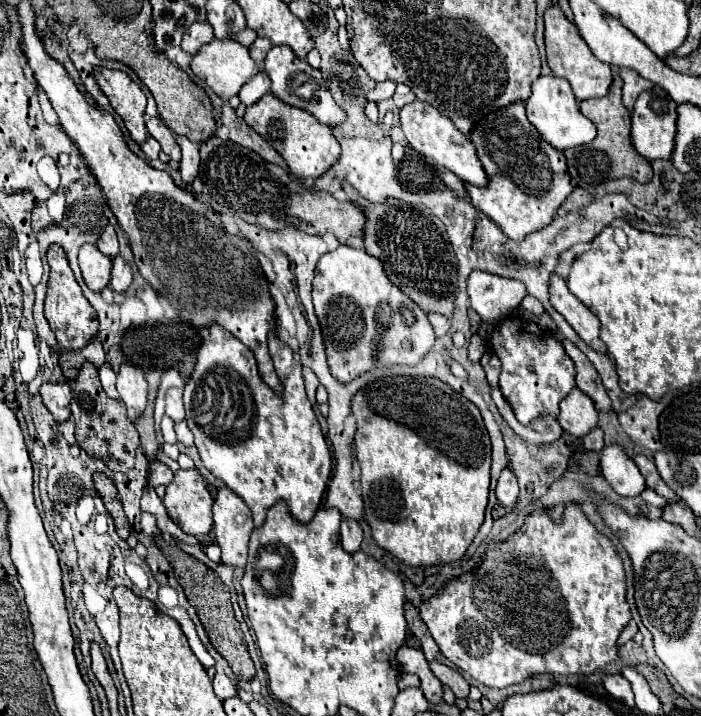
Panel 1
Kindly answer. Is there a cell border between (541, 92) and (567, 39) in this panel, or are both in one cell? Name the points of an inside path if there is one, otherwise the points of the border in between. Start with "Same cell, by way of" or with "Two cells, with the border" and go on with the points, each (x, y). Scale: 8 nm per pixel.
Two cells, with the border (552, 73), (555, 74), (557, 77), (565, 78), (570, 83), (574, 96), (576, 97), (576, 100), (579, 103)

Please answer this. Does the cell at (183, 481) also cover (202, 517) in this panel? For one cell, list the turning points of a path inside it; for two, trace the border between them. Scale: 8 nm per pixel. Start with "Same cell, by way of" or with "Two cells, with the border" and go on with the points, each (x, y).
Same cell, by way of (191, 500)

